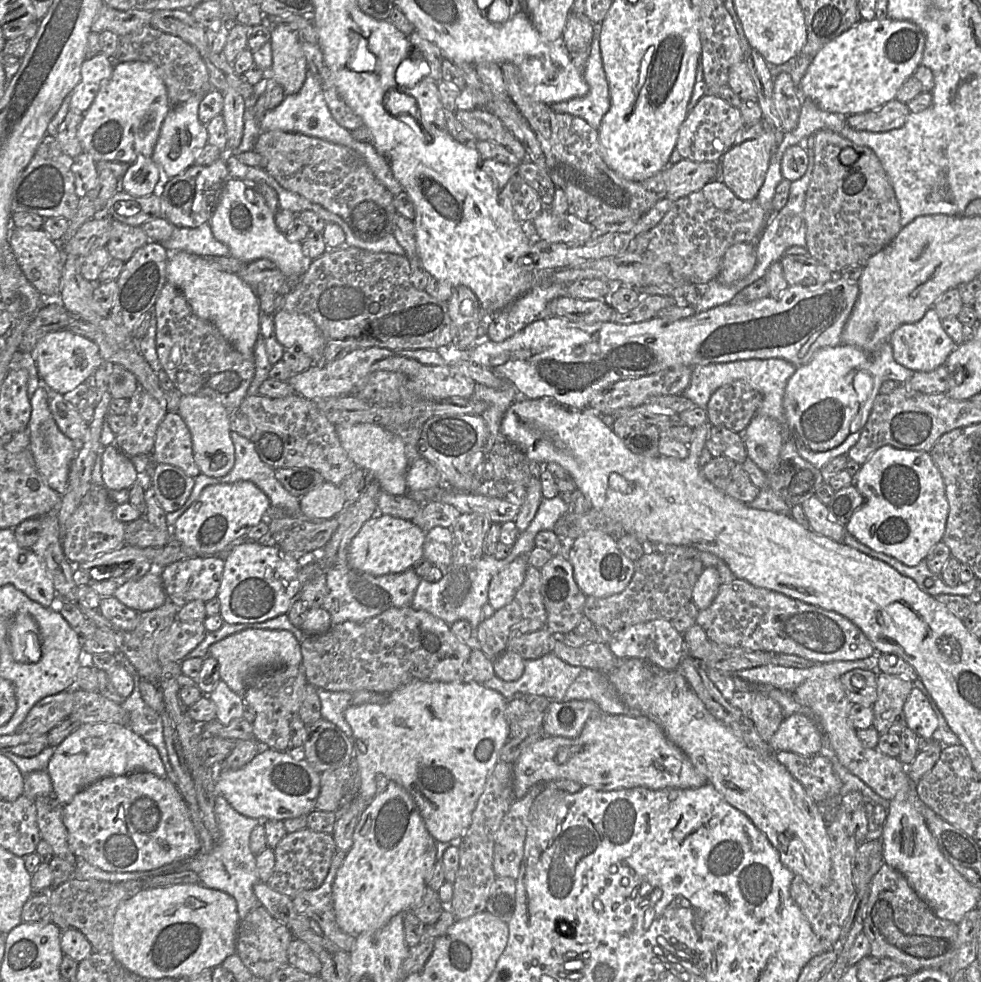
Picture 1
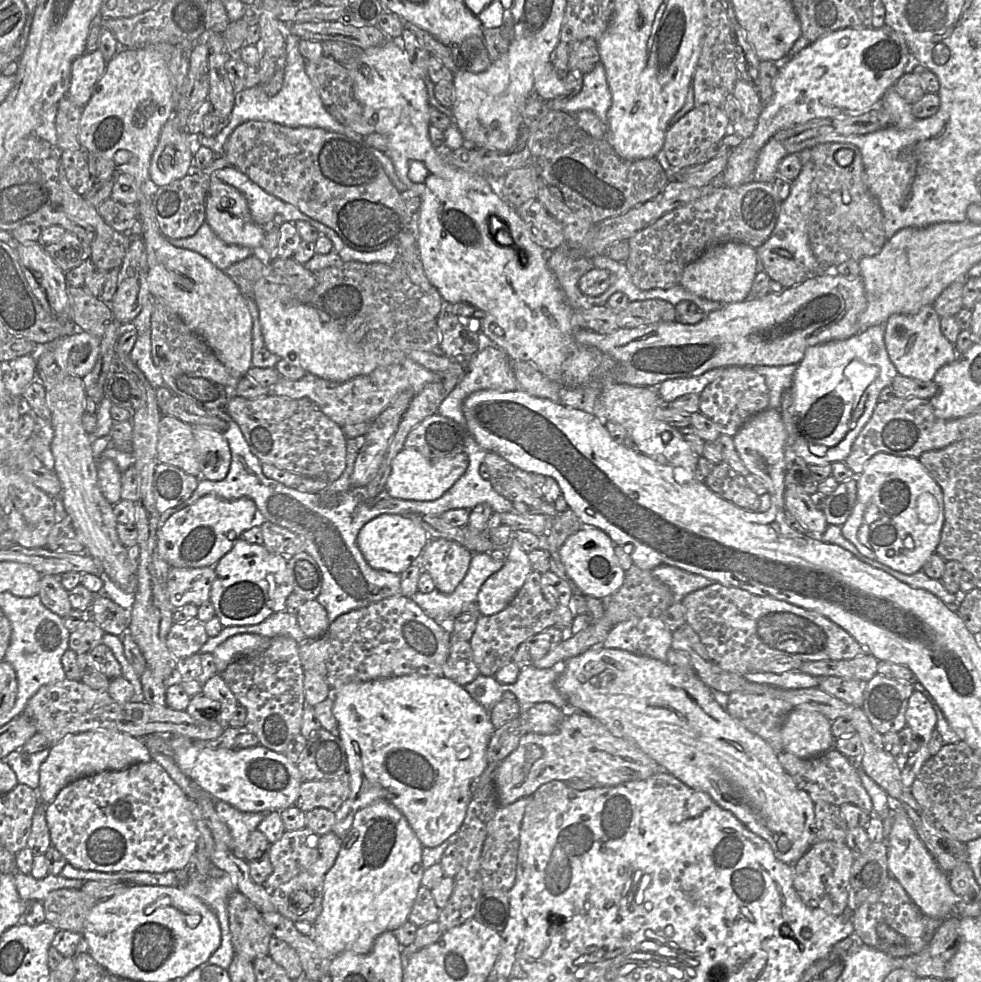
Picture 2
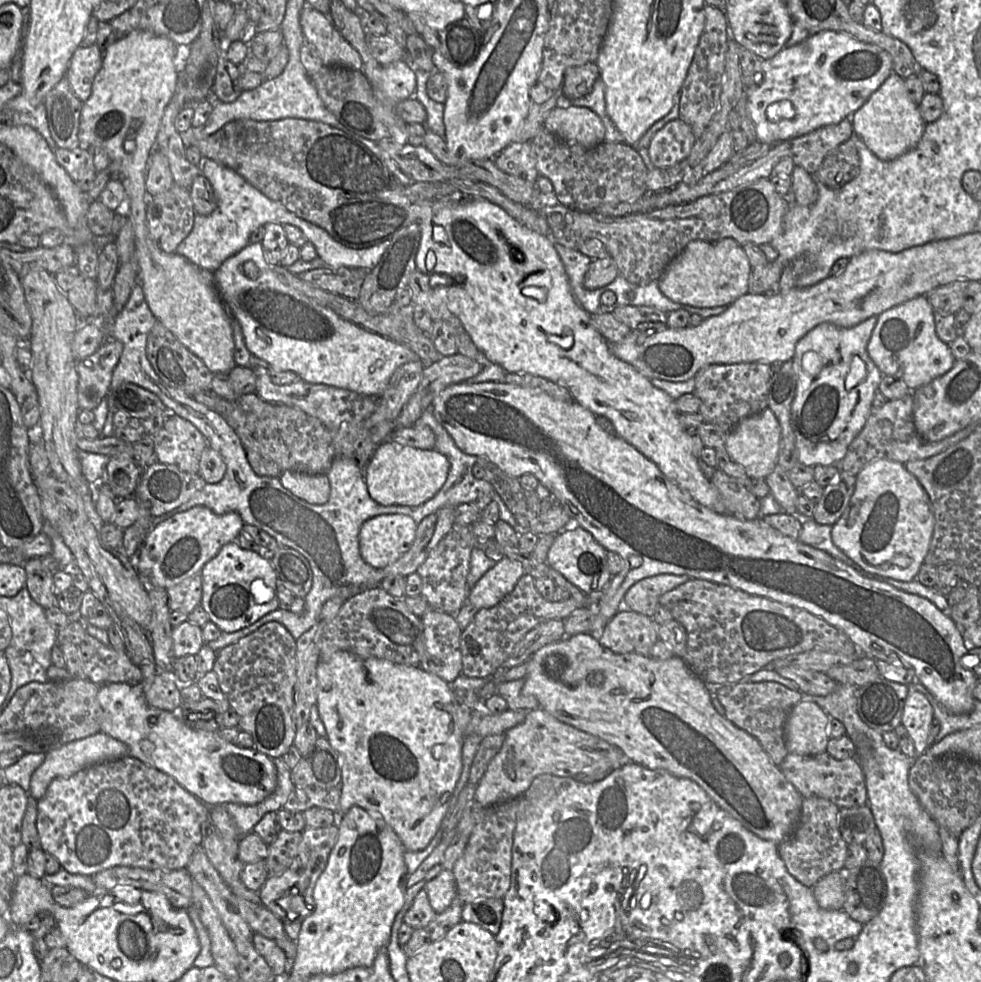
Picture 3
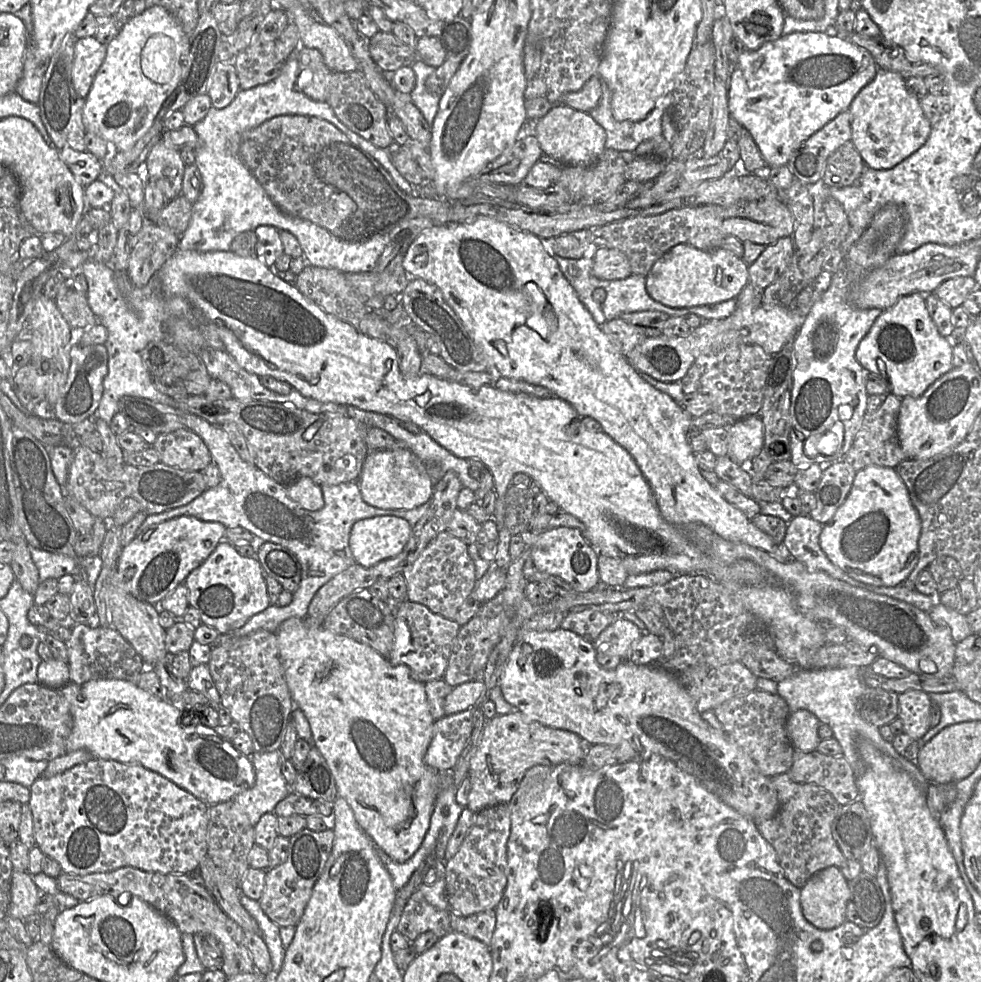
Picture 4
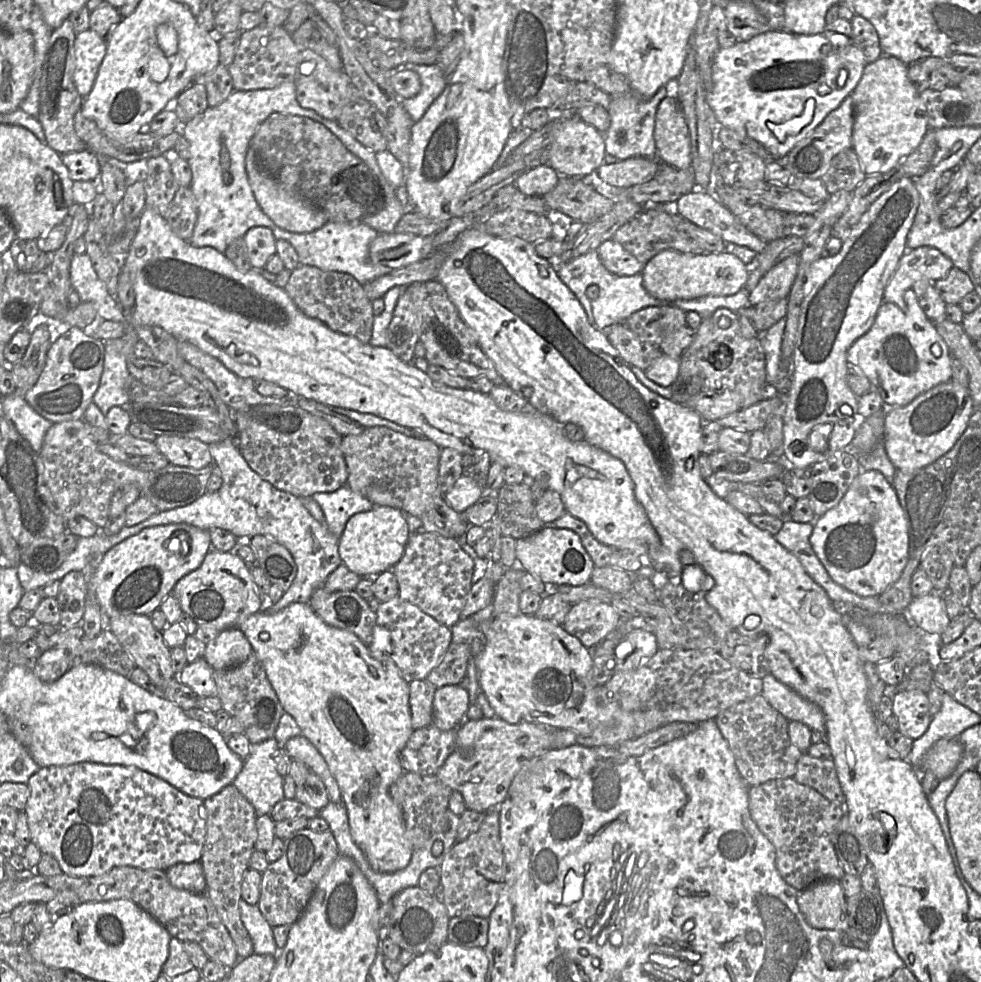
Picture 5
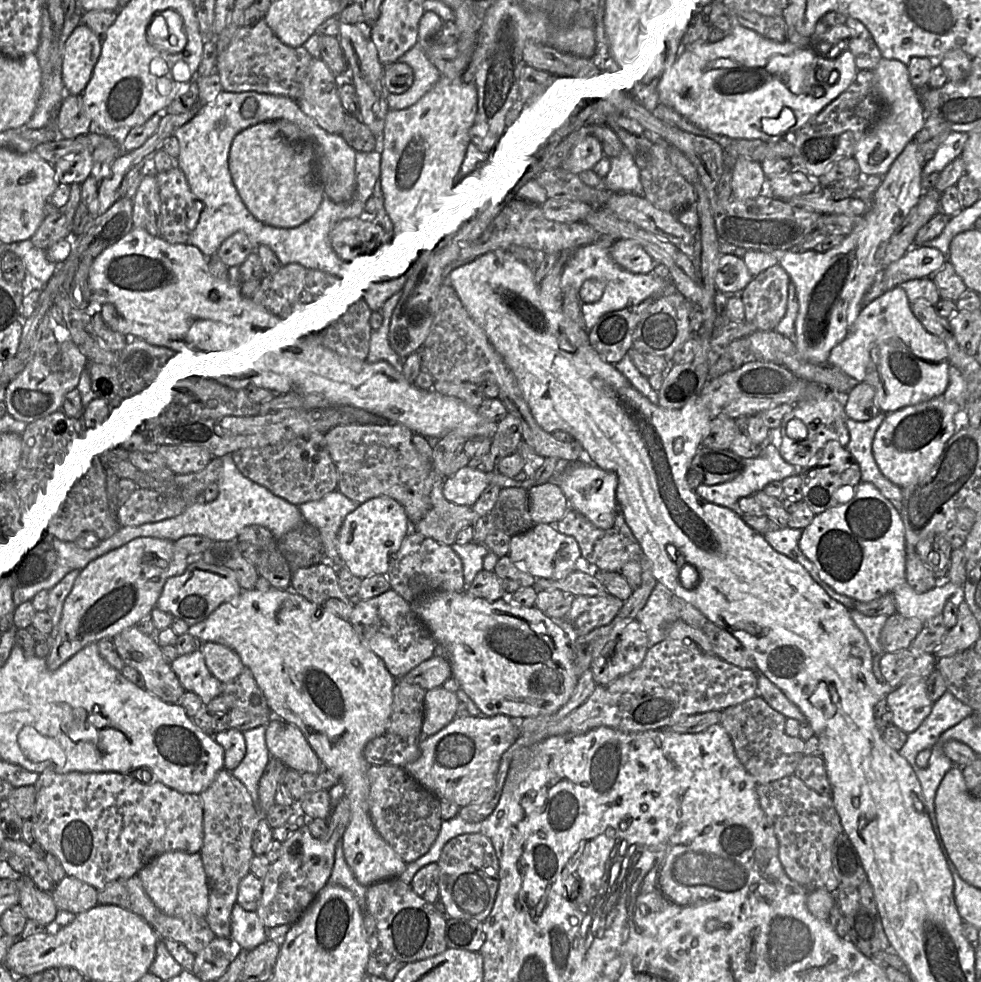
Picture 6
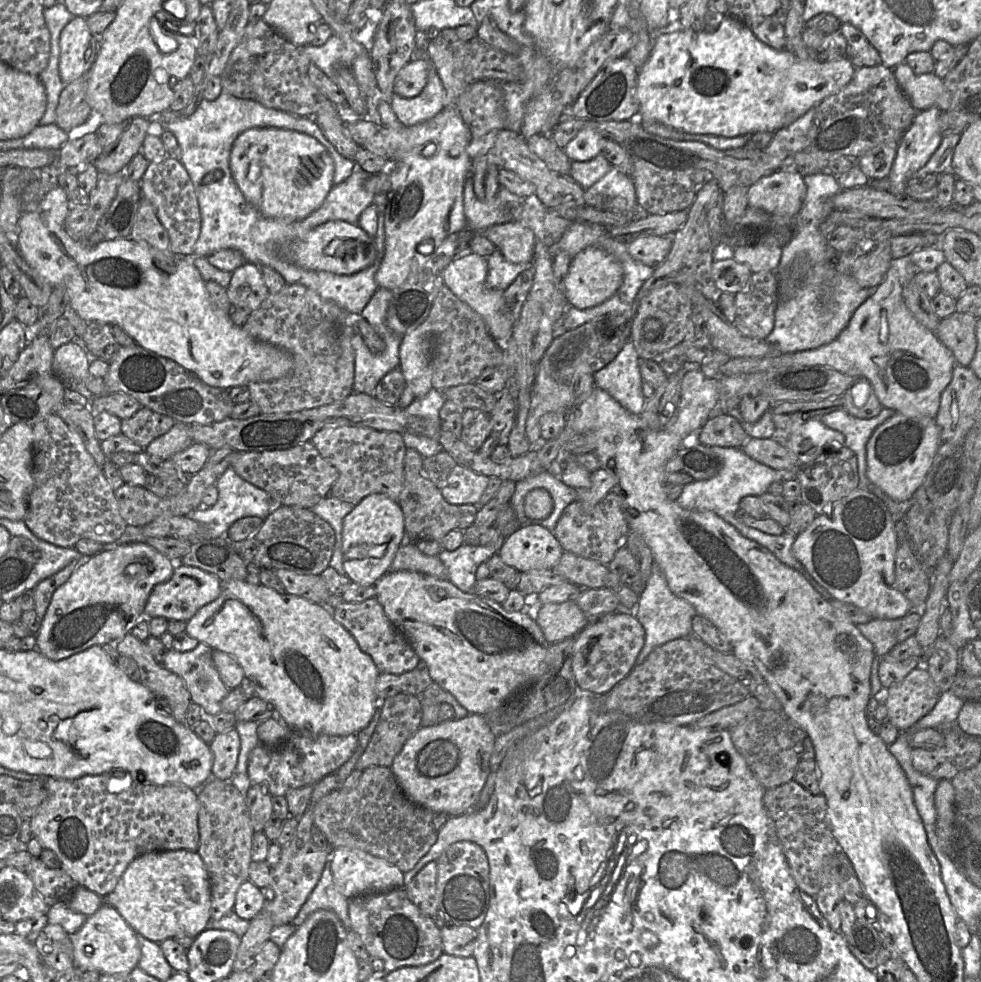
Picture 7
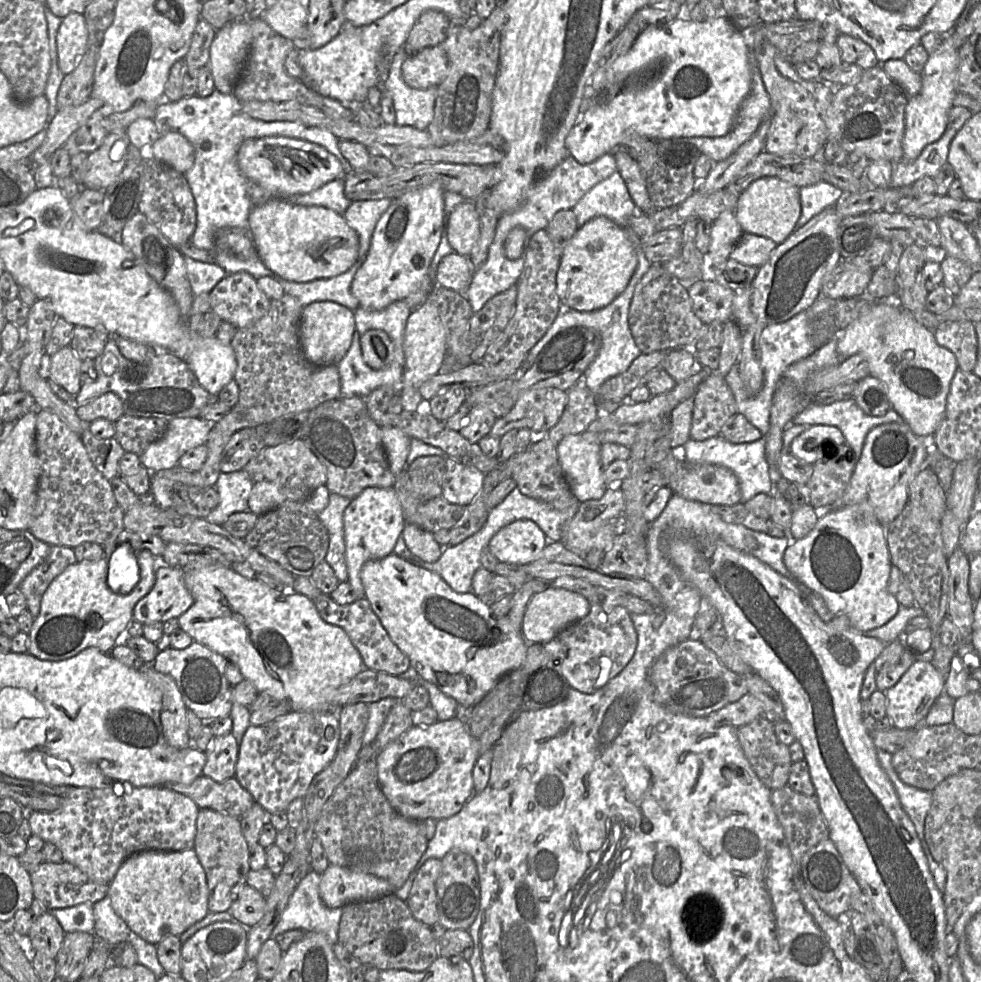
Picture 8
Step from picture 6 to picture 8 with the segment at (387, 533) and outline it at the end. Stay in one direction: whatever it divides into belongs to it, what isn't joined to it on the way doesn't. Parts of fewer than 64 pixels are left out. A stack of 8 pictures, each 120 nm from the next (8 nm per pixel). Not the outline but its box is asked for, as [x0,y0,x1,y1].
[343,487,406,599]

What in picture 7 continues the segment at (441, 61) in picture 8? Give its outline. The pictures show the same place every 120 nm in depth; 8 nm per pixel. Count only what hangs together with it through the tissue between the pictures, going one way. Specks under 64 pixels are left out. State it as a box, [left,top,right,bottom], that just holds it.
[394,59,429,98]

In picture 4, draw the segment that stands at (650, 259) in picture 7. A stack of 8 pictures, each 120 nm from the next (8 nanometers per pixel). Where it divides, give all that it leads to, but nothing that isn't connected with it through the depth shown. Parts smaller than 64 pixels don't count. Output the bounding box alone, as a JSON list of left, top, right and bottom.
[593,248,632,280]

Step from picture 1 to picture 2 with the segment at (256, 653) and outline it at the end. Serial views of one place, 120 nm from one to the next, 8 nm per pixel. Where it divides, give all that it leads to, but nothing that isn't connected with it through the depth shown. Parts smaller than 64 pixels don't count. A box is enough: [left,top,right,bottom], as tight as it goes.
[212,633,271,674]

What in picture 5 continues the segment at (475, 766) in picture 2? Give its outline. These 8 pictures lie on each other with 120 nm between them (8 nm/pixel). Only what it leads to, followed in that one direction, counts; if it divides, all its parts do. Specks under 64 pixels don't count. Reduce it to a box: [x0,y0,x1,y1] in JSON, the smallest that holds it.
[238,603,414,873]

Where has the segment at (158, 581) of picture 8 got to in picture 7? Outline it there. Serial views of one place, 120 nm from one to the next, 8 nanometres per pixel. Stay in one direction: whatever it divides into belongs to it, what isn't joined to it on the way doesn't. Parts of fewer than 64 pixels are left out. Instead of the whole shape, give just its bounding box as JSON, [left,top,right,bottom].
[144,559,222,622]

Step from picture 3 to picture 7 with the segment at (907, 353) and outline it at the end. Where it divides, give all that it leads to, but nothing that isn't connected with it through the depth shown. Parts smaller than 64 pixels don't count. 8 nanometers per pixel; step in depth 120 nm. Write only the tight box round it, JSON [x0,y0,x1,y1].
[720,256,956,418]

